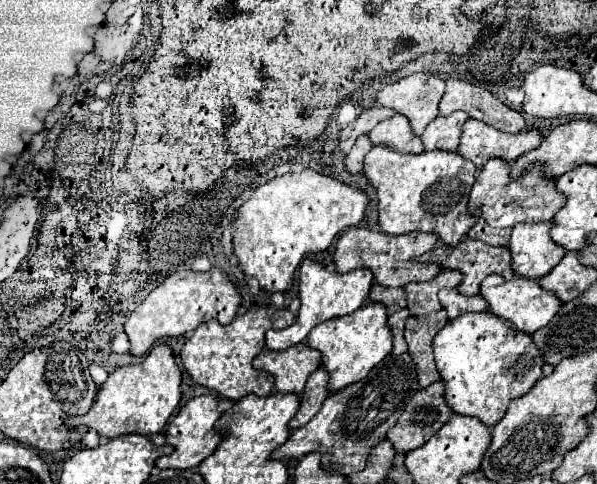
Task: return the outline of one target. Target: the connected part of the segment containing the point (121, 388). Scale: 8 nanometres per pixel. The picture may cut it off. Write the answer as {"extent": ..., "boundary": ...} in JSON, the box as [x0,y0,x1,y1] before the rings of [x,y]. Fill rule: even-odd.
{"extent":[67,344,181,438],"boundary":[[[167,344],[155,346],[143,362],[115,368],[107,382],[99,386],[95,402],[85,416],[67,418],[67,426],[75,428],[85,424],[99,432],[103,438],[117,438],[123,434],[151,436],[165,428],[169,416],[177,408],[181,398],[181,370],[175,362],[173,350]]]}

